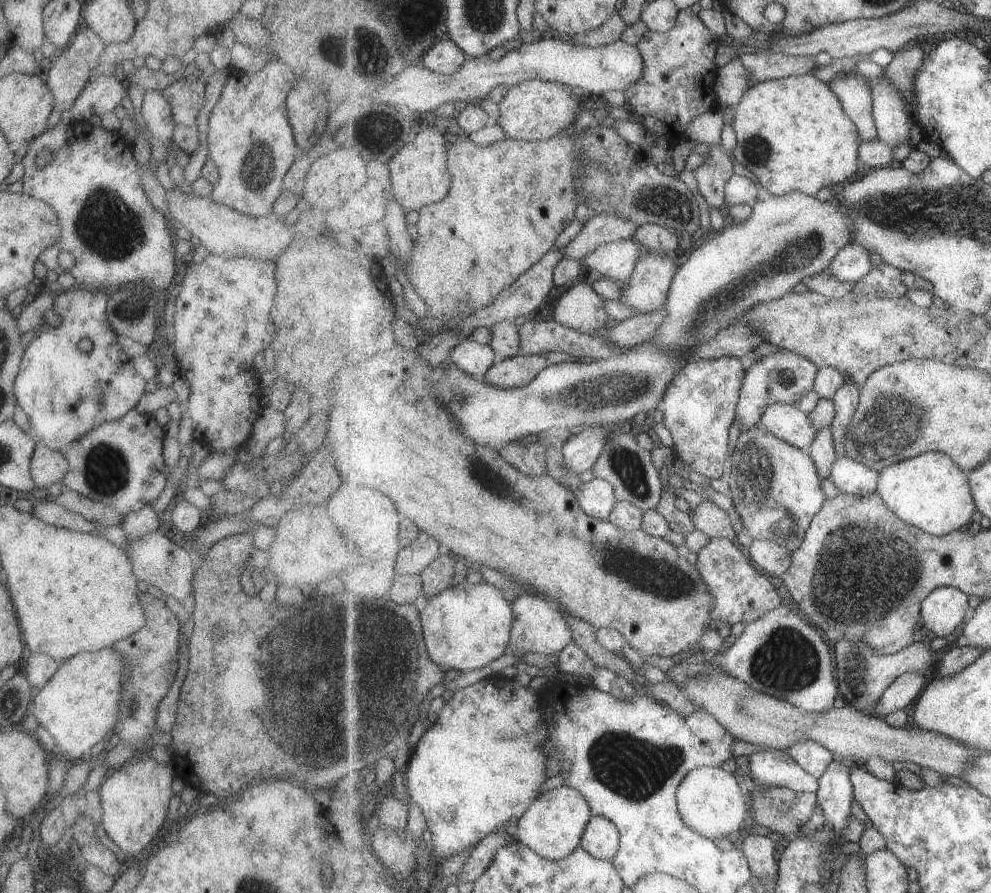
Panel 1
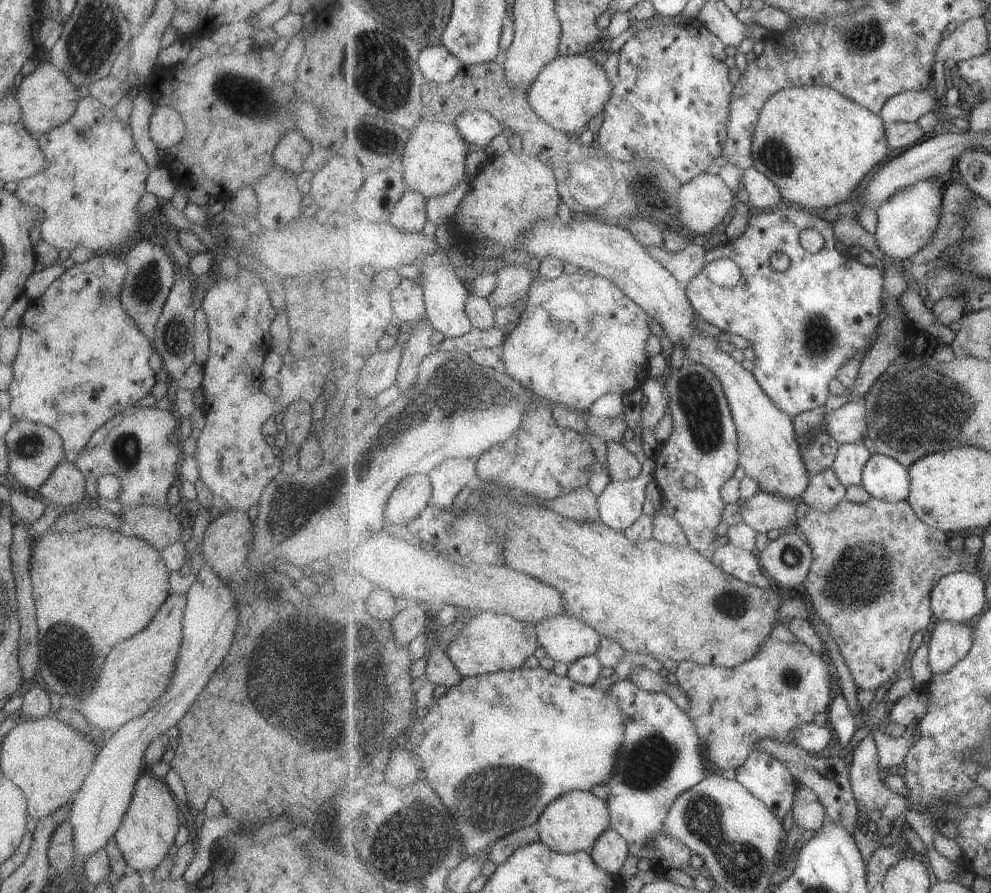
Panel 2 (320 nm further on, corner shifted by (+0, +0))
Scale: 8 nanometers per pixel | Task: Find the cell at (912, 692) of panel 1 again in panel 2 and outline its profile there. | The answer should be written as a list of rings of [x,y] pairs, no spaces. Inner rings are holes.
[[[939,621],[931,632],[929,668],[932,675],[949,672],[974,645],[974,627],[965,623]]]

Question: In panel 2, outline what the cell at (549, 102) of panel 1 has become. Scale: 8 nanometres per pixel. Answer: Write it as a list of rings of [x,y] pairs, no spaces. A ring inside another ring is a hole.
[[[597,53],[559,55],[539,73],[529,89],[528,99],[534,111],[547,125],[567,134],[577,134],[606,107],[612,99],[616,80],[609,80]]]

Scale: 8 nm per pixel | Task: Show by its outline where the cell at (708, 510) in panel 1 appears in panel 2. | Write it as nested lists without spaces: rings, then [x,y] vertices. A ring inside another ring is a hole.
[[[765,491],[739,506],[741,522],[751,525],[757,532],[778,529],[781,533],[798,531],[798,506],[801,500],[783,498]]]

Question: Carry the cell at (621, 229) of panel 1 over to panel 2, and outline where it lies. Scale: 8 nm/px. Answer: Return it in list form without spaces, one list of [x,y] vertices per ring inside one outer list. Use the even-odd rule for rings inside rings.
[[[518,264],[503,267],[495,273],[497,286],[493,294],[487,298],[495,310],[509,306],[525,295],[527,296],[532,282],[539,277],[539,269],[531,271]]]

